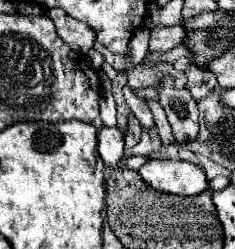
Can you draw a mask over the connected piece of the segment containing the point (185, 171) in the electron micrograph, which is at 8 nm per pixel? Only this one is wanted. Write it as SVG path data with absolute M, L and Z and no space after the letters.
M148 160L138 172L148 186L168 194L194 196L208 188L204 170L186 160Z

